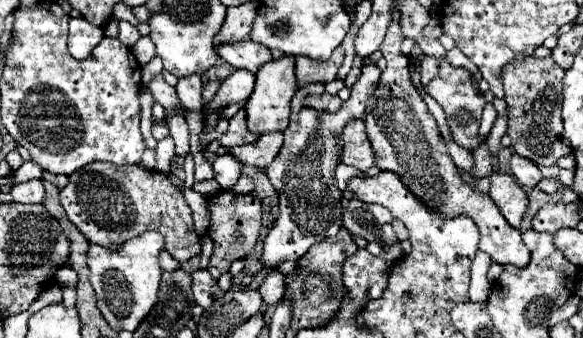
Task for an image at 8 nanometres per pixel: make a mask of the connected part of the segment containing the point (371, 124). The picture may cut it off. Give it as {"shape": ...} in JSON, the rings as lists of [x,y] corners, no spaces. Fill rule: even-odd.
{"shape":[[[394,22],[380,46],[384,58],[388,60],[386,70],[382,72],[380,86],[368,98],[366,106],[366,130],[376,152],[376,166],[380,170],[394,172],[404,186],[420,200],[428,210],[434,210],[442,218],[456,218],[464,214],[474,220],[480,230],[480,250],[486,252],[498,264],[528,264],[528,248],[520,238],[520,230],[508,226],[502,212],[496,208],[494,200],[466,184],[462,172],[452,162],[446,144],[440,136],[438,124],[430,110],[426,108],[420,92],[414,88],[410,80],[410,60],[400,54],[402,44],[400,24]]]}

